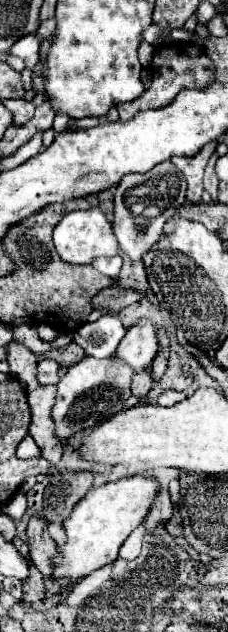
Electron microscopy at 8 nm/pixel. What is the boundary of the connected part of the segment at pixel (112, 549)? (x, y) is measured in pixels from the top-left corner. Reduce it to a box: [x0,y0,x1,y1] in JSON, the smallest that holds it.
[50,476,158,592]

